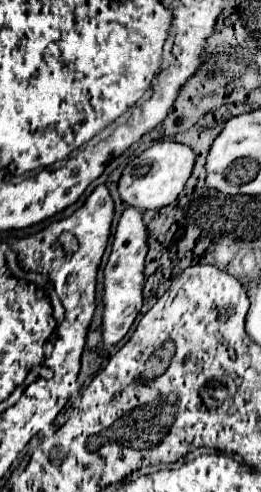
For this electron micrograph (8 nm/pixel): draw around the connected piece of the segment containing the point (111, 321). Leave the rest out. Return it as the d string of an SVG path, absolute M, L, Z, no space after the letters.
M127 207L119 219L117 231L113 235L113 247L109 261L103 271L103 343L111 347L119 343L129 327L133 325L137 313L143 305L143 263L147 255L147 229L141 221L143 211Z

